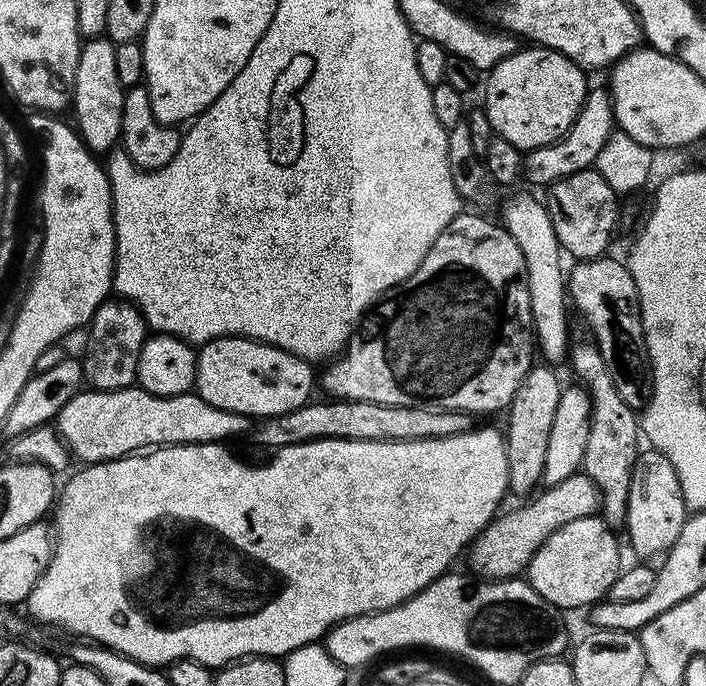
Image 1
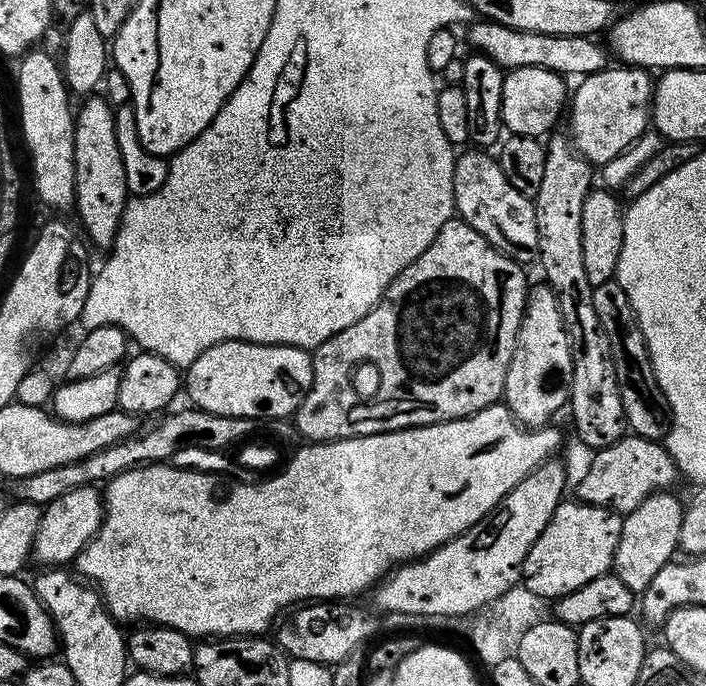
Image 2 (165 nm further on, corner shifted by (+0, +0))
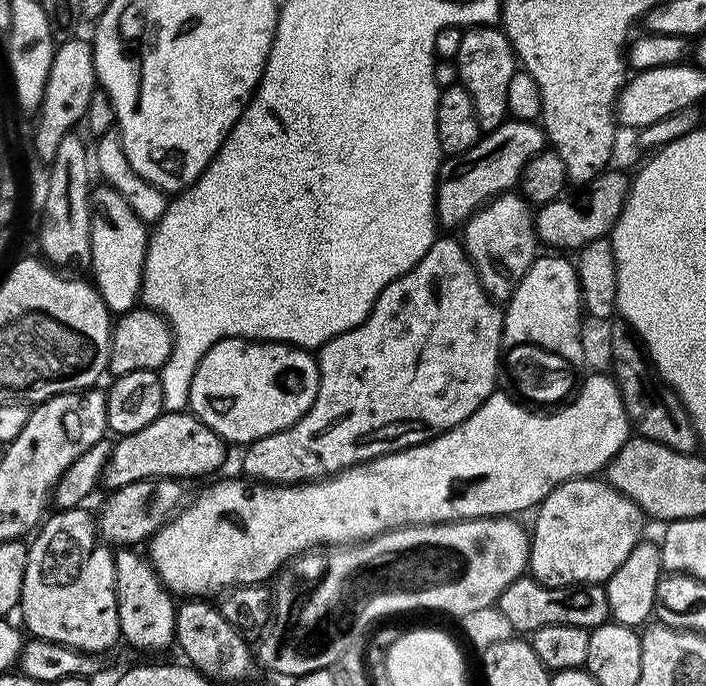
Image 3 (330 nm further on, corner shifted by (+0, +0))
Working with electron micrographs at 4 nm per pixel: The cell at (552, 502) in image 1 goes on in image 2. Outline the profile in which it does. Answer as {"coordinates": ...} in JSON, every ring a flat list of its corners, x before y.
{"coordinates":[[625,434,618,442,595,453,588,473,576,484,575,499,581,504,609,508,612,512,627,514,642,505,656,492,675,489,678,473,674,458,659,440,647,440,635,434]]}

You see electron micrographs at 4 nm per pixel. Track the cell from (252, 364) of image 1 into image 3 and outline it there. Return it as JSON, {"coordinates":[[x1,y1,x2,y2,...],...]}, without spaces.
{"coordinates":[[235,336,210,346,202,362,198,362,198,370,194,370,194,382,190,382,188,408,192,415,210,426,210,430,214,430,229,445,247,446,298,422,298,418,310,410,318,394,319,381,316,356,311,351,293,348,290,344,242,340]]}

